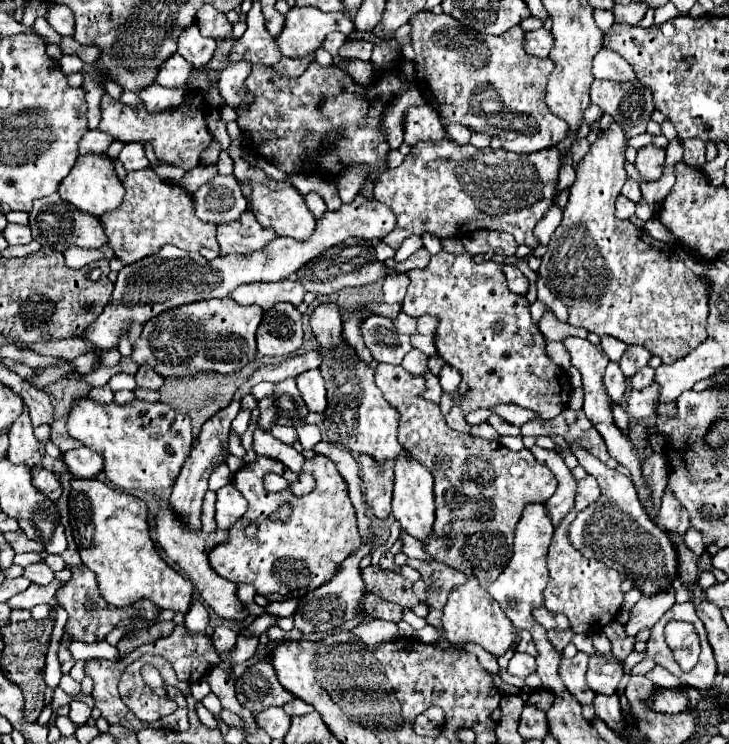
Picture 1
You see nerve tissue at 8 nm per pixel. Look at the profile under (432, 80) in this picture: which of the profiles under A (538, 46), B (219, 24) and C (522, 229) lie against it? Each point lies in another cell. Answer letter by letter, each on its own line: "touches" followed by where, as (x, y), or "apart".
A: touches (529, 51)
B: apart
C: touches (527, 153)

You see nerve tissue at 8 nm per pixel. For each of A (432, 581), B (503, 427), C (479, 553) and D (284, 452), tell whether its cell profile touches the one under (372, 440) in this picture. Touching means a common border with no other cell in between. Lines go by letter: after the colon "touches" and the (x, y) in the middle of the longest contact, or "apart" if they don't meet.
A: apart
B: apart
C: touches (390, 405)
D: apart

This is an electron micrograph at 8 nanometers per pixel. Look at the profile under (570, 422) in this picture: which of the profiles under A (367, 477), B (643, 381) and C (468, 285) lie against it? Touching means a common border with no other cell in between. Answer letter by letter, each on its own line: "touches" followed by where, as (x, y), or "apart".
A: apart
B: apart
C: touches (553, 417)

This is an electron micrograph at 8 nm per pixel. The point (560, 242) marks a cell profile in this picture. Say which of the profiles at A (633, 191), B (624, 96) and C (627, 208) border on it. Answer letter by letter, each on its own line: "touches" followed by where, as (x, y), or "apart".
A: touches (623, 184)
B: touches (621, 128)
C: touches (614, 210)

